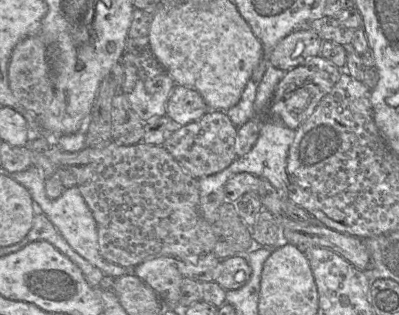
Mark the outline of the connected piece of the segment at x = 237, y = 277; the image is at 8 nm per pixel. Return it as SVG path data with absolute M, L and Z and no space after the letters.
M236 254L222 260L213 271L213 281L226 291L244 286L251 276L251 267L244 255Z

